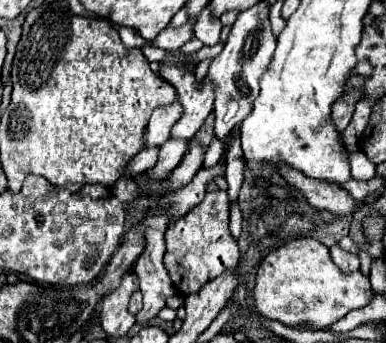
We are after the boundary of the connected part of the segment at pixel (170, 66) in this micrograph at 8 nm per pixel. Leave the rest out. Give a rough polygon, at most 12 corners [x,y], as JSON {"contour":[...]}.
{"contour":[[198,38],[160,62],[160,78],[184,106],[172,138],[190,140],[214,110],[214,84],[196,80],[188,58]]}

